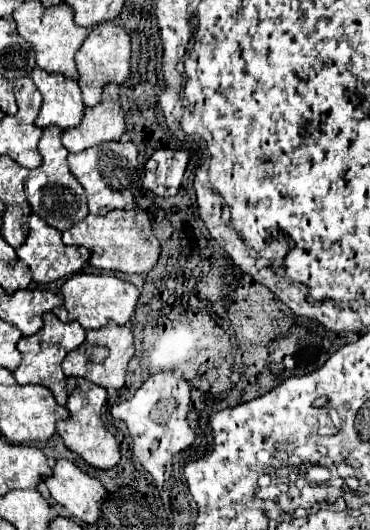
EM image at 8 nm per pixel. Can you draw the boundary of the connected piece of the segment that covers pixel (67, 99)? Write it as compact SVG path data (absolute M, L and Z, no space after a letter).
M36 68L30 74L30 78L44 96L42 110L36 118L38 128L44 130L48 126L58 126L66 130L80 126L86 106L82 106L82 94L78 82L66 80L64 76L58 74L48 74L40 68Z

